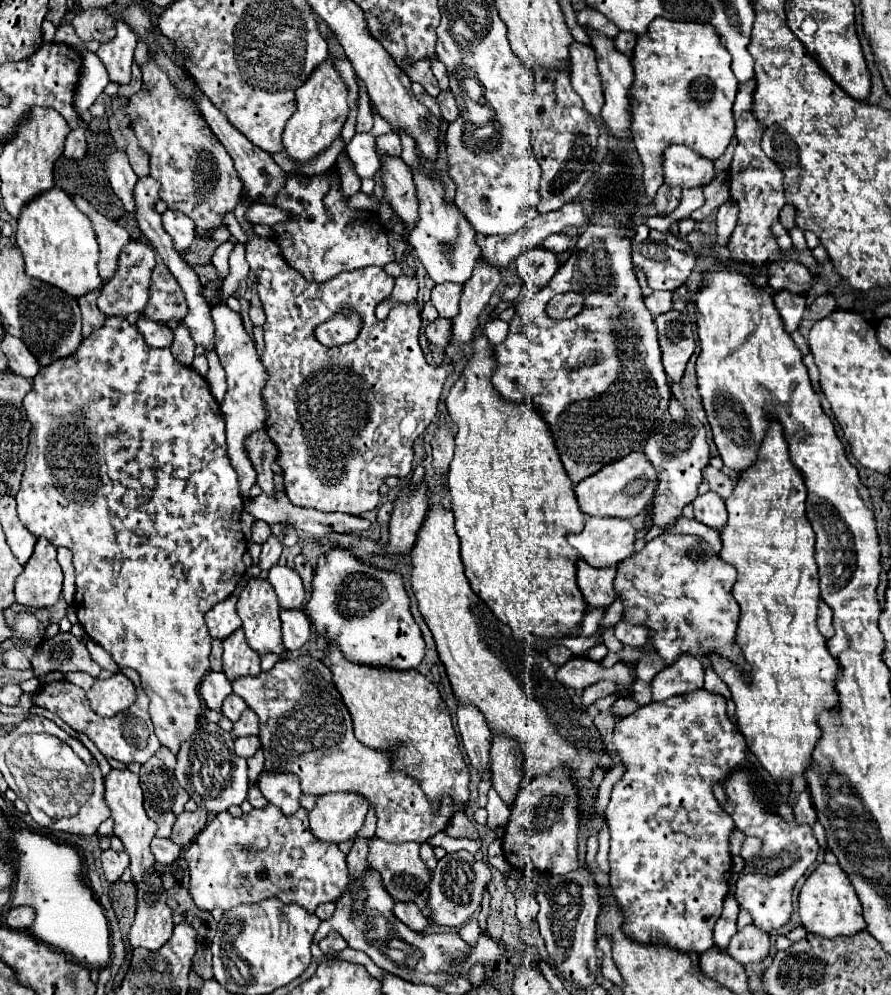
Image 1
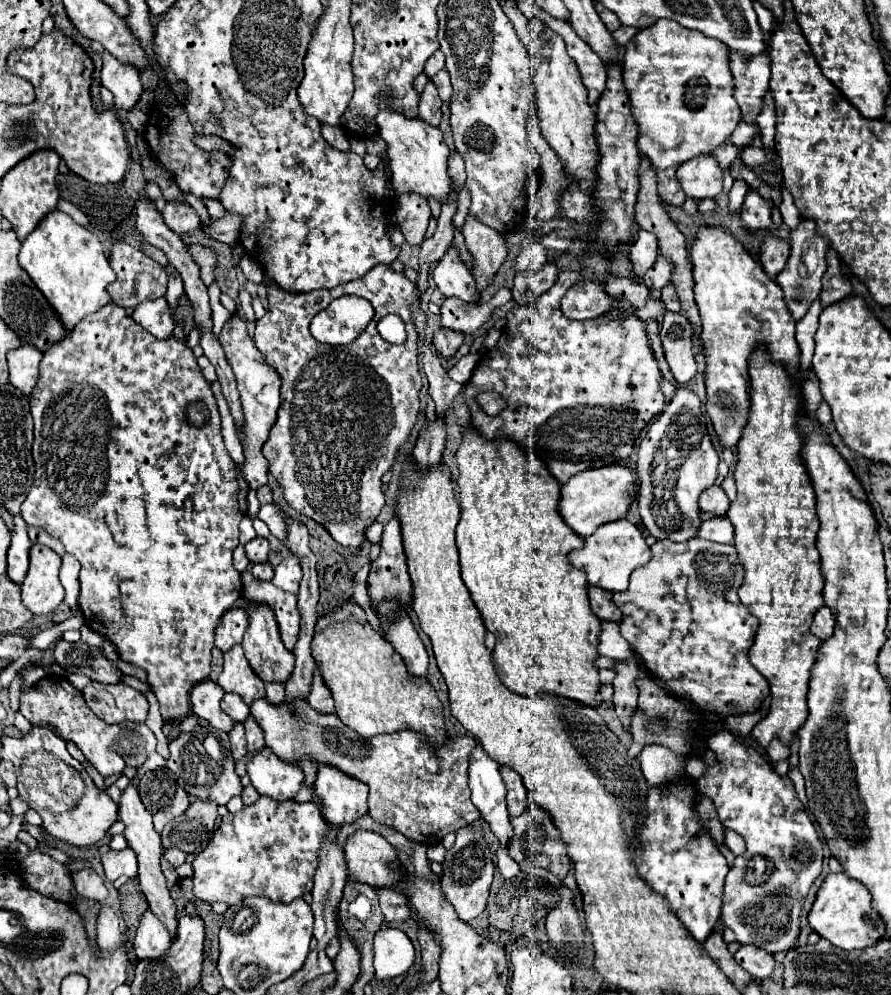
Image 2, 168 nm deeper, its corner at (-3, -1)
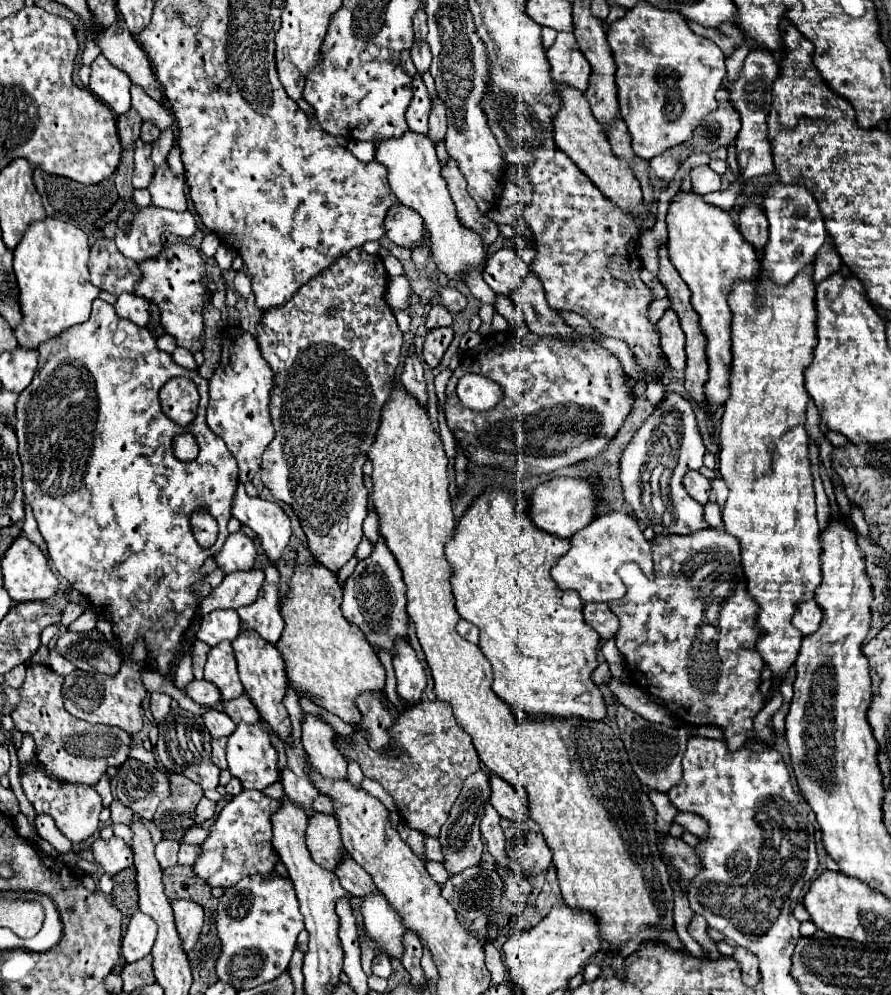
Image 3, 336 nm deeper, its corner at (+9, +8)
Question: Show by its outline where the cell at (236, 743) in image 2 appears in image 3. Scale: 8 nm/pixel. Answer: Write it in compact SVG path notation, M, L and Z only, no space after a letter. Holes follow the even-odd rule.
M226 737L212 741L212 759L218 769L228 769L226 763Z

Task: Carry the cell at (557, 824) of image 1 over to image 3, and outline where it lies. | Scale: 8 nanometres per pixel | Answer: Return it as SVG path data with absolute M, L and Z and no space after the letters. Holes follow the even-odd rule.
M530 817L522 821L502 819L500 827L506 835L506 853L514 871L538 875L550 867L552 851L546 845L540 827Z

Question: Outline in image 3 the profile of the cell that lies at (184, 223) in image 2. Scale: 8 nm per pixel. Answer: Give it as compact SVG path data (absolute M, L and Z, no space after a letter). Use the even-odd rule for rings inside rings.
M168 163L160 165L148 187L152 195L152 205L162 209L172 209L172 211L184 211L188 207L184 183L186 179L182 175L174 175Z

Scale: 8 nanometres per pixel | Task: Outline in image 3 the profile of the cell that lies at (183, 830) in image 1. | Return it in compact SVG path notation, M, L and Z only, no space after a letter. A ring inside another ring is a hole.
M168 771L170 781L170 797L160 803L154 823L160 831L178 831L192 825L192 817L198 801L202 799L202 787L190 781L186 775Z

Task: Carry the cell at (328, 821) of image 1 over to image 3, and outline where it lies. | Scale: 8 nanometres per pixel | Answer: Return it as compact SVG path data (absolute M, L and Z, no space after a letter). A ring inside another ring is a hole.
M302 713L302 745L314 769L328 779L346 779L346 759L334 745L334 729L318 715Z

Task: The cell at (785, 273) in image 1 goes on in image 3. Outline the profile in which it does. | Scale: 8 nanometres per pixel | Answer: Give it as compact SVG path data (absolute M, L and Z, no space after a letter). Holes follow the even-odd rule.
M744 203L738 215L738 225L742 235L756 247L756 251L762 251L768 243L768 219L762 207L756 203Z

